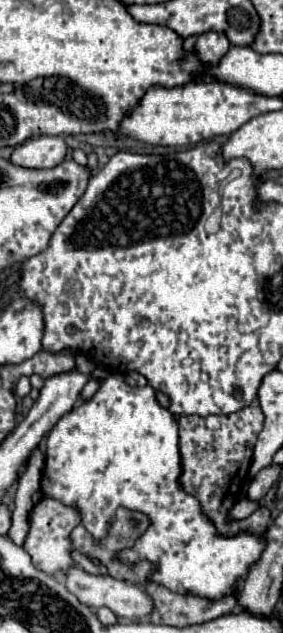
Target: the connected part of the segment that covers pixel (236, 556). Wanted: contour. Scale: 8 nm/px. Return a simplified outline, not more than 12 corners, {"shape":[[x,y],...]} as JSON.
{"shape":[[105,378],[53,426],[43,496],[95,542],[151,526],[117,558],[219,600],[263,536],[217,534],[181,488],[177,422]]}

